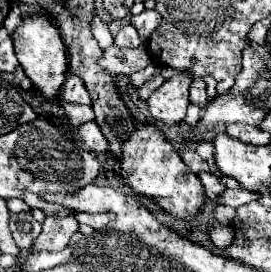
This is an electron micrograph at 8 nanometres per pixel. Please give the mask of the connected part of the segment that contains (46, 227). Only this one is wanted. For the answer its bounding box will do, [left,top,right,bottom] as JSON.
[33,212,79,250]

